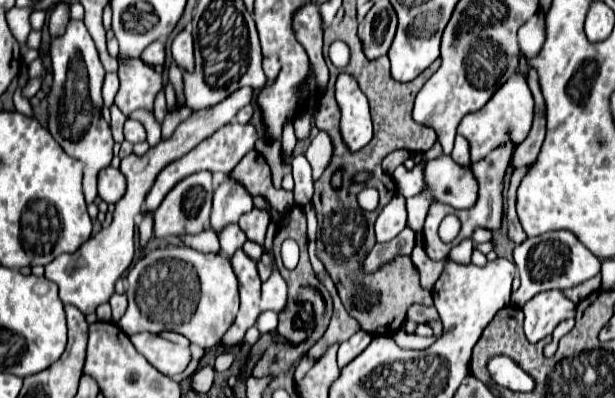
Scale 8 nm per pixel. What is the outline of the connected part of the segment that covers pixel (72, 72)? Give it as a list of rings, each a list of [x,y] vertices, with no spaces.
[[[70,20],[66,34],[62,38],[52,40],[52,86],[46,96],[48,102],[48,132],[62,146],[62,150],[84,162],[84,198],[88,204],[98,196],[96,192],[96,176],[102,168],[110,166],[112,160],[112,134],[108,124],[102,118],[102,82],[104,68],[98,58],[92,36],[88,34],[84,22]]]

